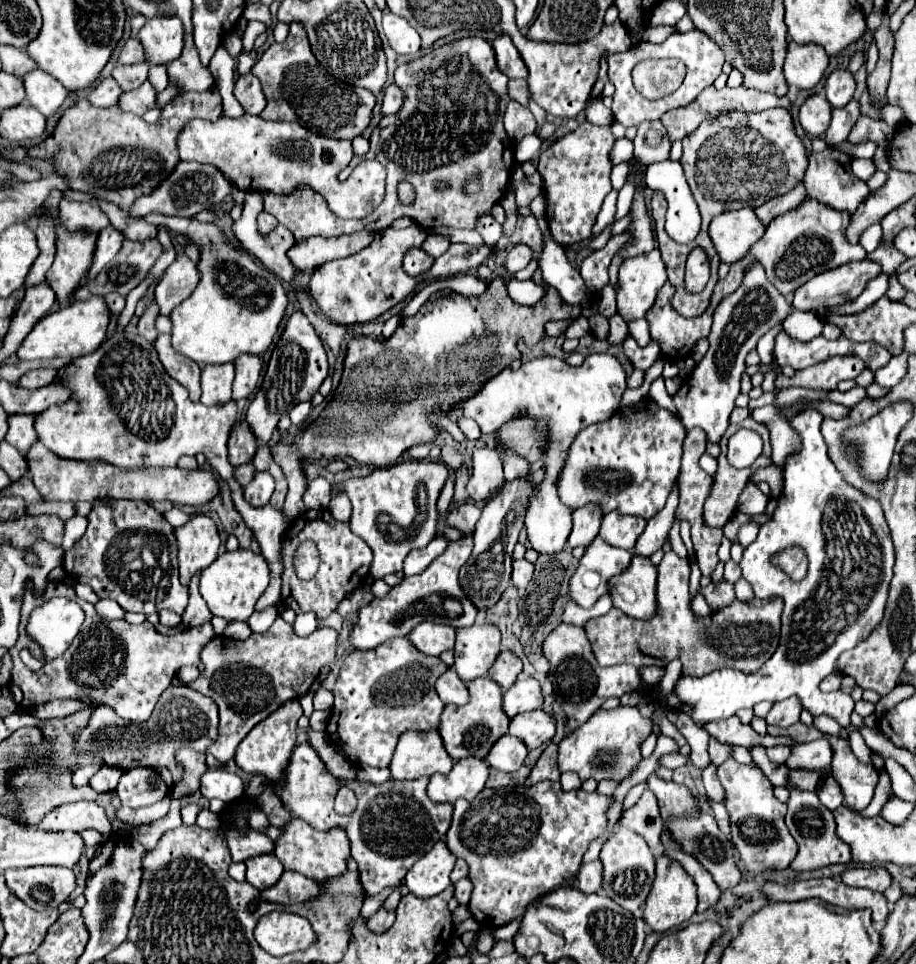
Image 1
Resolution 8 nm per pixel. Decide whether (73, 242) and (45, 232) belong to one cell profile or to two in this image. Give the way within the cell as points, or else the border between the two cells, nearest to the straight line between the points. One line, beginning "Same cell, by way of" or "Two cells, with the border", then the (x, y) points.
Two cells, with the border (45, 280), (45, 276), (48, 272), (48, 269), (51, 269), (51, 266), (55, 261), (57, 251), (57, 231), (55, 228), (56, 223)

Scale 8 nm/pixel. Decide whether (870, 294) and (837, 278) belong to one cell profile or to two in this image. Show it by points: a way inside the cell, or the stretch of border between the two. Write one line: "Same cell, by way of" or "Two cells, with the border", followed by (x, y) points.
Two cells, with the border (829, 310), (840, 305), (851, 304), (852, 301), (857, 300), (862, 294), (863, 288), (881, 274)

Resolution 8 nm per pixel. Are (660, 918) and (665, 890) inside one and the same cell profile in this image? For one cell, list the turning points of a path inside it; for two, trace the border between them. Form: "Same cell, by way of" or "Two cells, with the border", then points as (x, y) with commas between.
Same cell, by way of (665, 904)

